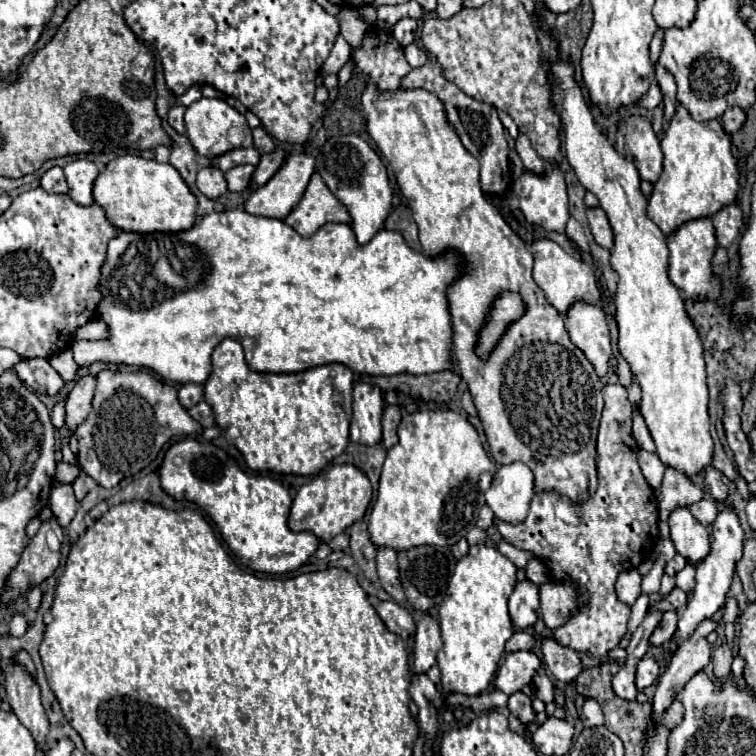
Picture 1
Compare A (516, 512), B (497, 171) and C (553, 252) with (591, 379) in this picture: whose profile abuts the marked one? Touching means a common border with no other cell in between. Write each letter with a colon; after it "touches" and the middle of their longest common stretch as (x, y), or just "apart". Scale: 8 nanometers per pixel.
A: touches (527, 466)
B: touches (453, 130)
C: touches (539, 286)

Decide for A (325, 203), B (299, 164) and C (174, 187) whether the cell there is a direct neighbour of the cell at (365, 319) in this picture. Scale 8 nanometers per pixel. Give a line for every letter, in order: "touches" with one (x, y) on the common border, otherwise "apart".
A: touches (315, 231)
B: touches (261, 216)
C: touches (160, 231)

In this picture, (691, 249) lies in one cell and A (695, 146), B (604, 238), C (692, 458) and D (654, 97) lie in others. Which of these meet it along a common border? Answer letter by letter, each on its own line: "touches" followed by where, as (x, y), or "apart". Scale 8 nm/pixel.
A: touches (687, 222)
B: apart
C: touches (667, 270)
D: apart

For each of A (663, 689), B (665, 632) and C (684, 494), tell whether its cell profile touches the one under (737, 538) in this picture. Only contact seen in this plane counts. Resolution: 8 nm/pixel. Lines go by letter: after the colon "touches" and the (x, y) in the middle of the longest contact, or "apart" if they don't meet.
A: touches (691, 635)
B: touches (675, 630)
C: apart

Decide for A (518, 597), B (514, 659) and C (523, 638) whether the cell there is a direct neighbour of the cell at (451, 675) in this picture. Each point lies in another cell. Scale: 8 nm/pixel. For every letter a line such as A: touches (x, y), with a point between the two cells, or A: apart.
A: touches (508, 606)
B: touches (498, 666)
C: touches (508, 640)

